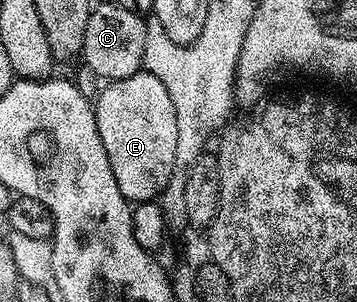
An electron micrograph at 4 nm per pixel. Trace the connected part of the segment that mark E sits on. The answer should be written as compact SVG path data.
M137 71L129 78L112 80L94 101L95 121L101 134L101 142L105 146L105 154L109 154L109 166L113 166L113 178L117 178L117 186L128 202L155 200L162 197L163 189L171 181L177 159L177 110L173 110L173 98L169 98L169 90L153 74Z

